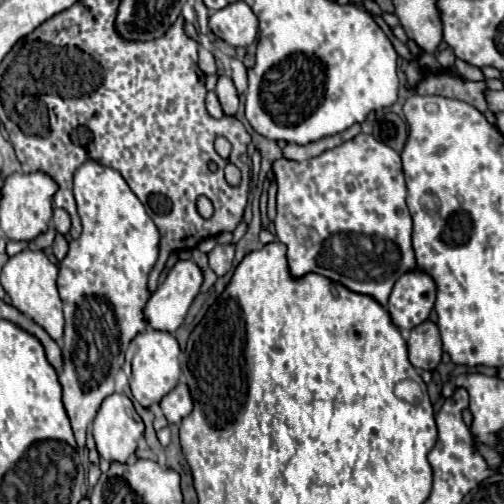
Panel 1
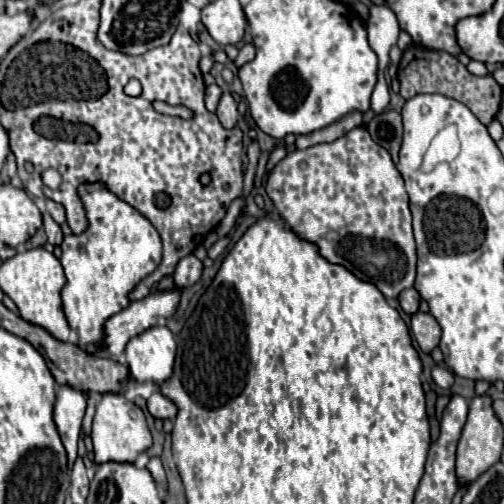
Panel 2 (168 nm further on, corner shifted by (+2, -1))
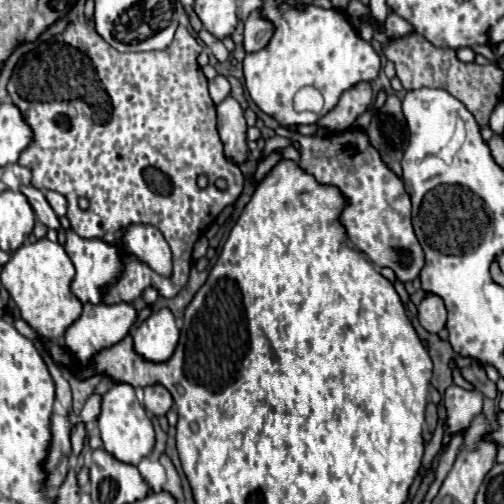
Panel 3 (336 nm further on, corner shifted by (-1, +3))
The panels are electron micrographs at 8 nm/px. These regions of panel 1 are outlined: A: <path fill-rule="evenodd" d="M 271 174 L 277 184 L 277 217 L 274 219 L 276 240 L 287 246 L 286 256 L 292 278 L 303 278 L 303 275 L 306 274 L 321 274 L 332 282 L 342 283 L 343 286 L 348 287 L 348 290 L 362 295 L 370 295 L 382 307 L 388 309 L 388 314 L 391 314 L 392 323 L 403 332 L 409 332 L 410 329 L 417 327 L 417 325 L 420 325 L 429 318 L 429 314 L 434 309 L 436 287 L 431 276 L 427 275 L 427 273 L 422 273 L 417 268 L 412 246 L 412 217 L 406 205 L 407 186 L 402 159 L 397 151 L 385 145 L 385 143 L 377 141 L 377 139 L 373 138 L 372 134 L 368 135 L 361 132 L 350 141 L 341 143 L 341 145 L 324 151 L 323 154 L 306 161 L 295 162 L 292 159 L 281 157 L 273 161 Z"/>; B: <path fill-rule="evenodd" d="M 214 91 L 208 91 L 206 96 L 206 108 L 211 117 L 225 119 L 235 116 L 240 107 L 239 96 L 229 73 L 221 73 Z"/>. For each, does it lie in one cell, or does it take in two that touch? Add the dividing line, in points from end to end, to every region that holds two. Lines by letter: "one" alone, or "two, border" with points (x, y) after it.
A: two, border (418, 268), (403, 274), (394, 283), (386, 306)
B: two, border (215, 90), (214, 93), (225, 117)

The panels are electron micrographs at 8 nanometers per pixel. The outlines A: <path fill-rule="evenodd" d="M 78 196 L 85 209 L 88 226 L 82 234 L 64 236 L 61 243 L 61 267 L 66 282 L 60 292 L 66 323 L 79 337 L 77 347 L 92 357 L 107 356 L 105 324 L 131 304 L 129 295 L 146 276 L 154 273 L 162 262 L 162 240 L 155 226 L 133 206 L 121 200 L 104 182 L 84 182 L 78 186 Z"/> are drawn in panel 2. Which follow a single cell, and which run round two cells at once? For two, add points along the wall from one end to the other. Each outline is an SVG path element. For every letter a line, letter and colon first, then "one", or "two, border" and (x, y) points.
A: one

